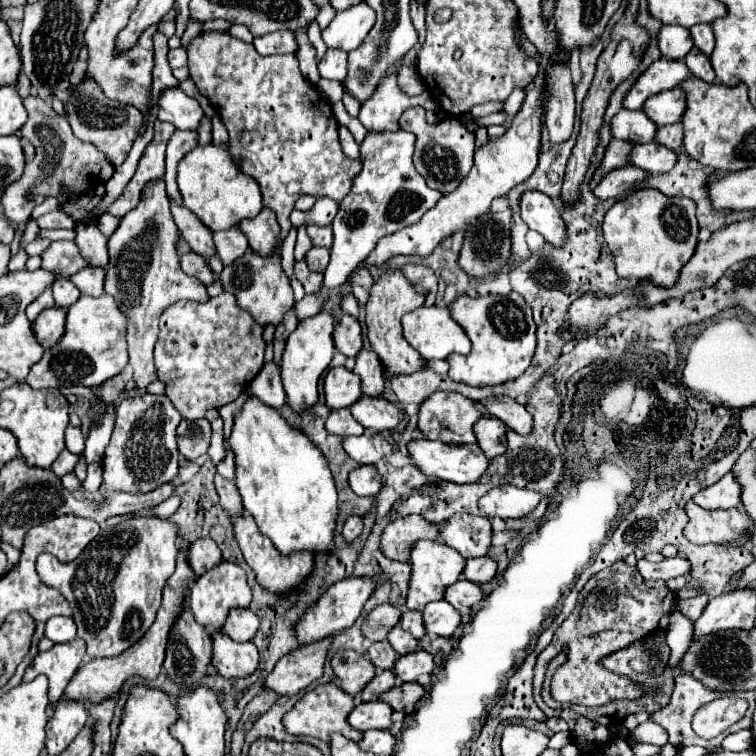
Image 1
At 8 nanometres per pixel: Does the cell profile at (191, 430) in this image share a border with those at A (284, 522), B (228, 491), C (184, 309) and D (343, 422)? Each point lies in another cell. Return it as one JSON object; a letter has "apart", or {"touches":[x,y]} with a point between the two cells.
{"A":"apart","B":"apart","C":{"touches":[193,419]},"D":"apart"}

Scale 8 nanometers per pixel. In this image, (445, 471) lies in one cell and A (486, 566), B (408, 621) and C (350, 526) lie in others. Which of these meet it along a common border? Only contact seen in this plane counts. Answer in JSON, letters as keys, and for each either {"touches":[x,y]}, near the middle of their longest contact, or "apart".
{"A":"apart","B":"apart","C":"apart"}

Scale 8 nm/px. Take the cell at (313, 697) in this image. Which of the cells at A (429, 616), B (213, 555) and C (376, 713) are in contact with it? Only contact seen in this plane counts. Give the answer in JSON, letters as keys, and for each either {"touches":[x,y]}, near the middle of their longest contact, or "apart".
{"A":"apart","B":"apart","C":{"touches":[349,723]}}

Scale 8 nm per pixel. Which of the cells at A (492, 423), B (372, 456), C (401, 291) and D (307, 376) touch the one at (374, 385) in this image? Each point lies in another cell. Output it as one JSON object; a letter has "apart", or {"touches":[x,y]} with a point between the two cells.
{"A":"apart","B":"apart","C":{"touches":[380,360]},"D":"apart"}

